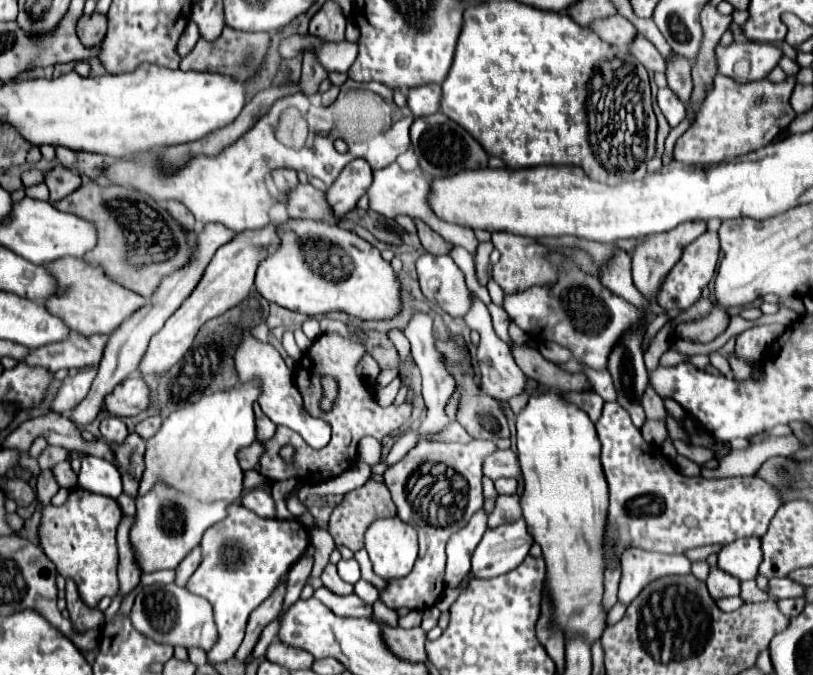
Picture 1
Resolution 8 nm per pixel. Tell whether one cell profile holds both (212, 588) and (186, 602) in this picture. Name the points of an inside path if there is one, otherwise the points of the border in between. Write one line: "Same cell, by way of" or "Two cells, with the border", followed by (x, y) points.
Two cells, with the border (186, 587), (191, 593), (200, 595), (209, 601), (214, 613), (214, 620), (218, 629), (218, 641), (209, 652), (206, 652)

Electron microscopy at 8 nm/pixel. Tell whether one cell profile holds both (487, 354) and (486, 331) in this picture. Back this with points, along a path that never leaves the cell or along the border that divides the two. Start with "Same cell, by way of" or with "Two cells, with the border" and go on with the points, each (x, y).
Same cell, by way of (490, 343)

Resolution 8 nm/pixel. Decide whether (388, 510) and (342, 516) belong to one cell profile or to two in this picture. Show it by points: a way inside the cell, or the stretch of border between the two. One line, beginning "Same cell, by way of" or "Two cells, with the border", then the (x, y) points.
Same cell, by way of (369, 503)

